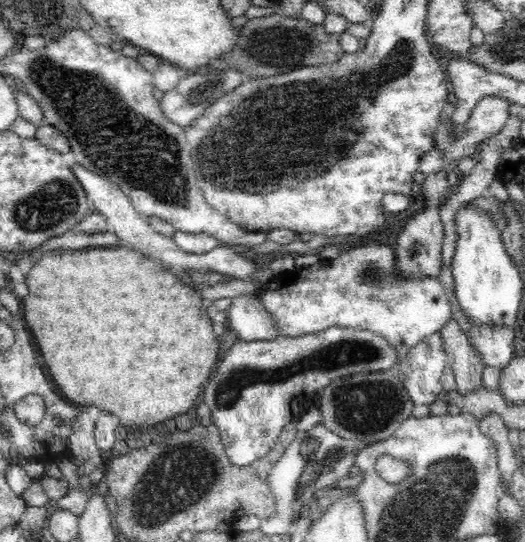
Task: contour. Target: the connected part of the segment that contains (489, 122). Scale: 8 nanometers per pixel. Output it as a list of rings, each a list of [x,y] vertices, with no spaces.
[[[497,96],[482,97],[471,111],[465,124],[456,127],[458,140],[453,143],[449,136],[449,124],[440,123],[435,132],[435,148],[444,155],[444,165],[448,161],[469,157],[479,143],[498,135],[508,121],[509,100]]]

